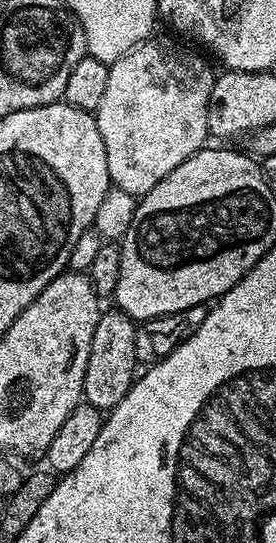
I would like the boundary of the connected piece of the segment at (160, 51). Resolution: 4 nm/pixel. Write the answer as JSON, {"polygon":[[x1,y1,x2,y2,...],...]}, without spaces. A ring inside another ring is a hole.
{"polygon":[[157,36,140,42,138,46,128,50,119,60,111,63,109,75,107,76,107,89,103,91,103,101,99,103,95,117,97,127,99,128,99,136,103,136,103,144,107,152,109,180,116,189,123,192,131,192,135,196,151,192,151,188,155,188,155,184,159,184,159,180,163,180,163,176,175,172,175,168,179,168,179,164,183,164,183,160,187,160,192,154,197,153,198,150,206,145,205,138,208,139,210,137,209,125,207,124,207,108,211,100,211,88,213,87,214,77,215,70,209,67,209,62,203,55,196,54,195,51,188,50,187,47,180,46,177,42,160,42]]}

